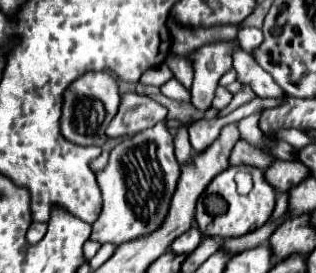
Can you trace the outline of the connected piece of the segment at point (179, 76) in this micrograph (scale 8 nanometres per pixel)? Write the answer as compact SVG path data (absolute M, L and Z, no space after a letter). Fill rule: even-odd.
M169 53L165 63L173 72L174 77L187 89L190 89L193 82L194 71L191 61L181 55Z

